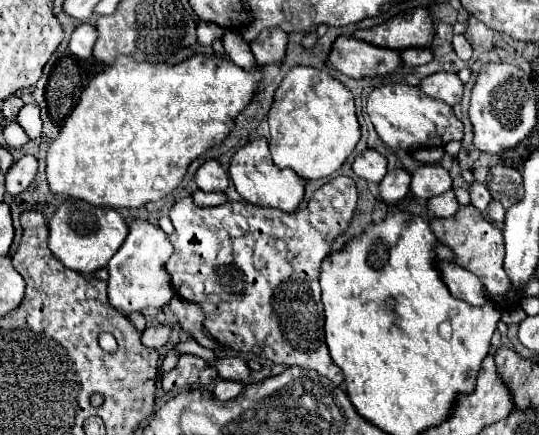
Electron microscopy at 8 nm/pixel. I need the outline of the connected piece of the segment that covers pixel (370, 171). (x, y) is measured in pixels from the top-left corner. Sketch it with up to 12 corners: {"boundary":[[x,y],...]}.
{"boundary":[[373,149],[355,157],[353,171],[379,183],[387,173],[387,159]]}

